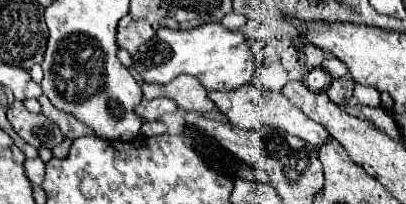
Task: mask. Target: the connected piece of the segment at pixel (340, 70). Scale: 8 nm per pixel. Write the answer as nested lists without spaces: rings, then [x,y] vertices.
[[[335,56],[325,58],[323,68],[325,68],[333,78],[345,78],[345,76],[347,76],[347,66],[345,66],[339,58],[335,58]]]

